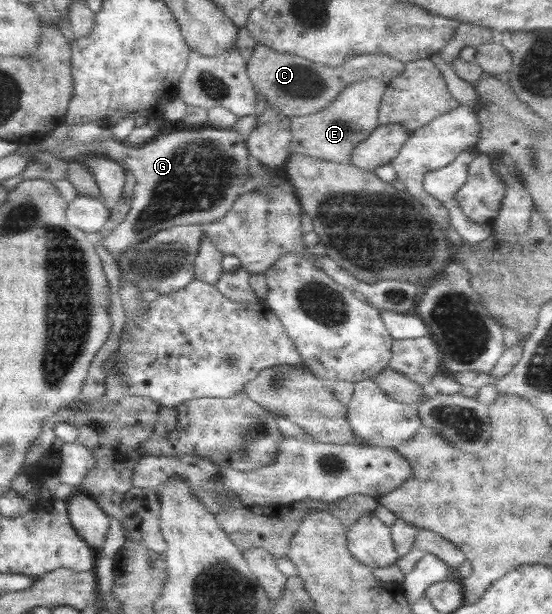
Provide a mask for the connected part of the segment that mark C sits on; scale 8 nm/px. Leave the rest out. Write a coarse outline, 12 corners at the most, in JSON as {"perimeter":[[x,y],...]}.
{"perimeter":[[258,43],[246,66],[267,106],[324,110],[344,87],[387,84],[405,63],[383,54],[331,67]]}

